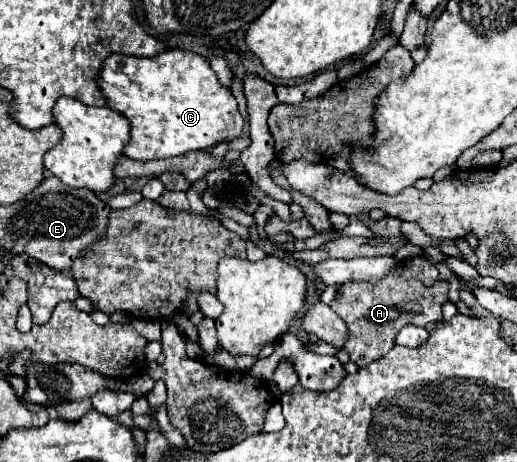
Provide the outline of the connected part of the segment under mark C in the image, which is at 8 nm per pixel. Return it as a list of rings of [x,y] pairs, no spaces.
[[[167,49],[155,57],[127,57],[113,53],[103,61],[103,71],[97,81],[107,97],[107,105],[131,121],[131,139],[123,149],[131,159],[153,161],[177,157],[189,151],[207,151],[223,141],[241,137],[243,117],[237,111],[237,101],[231,95],[231,89],[221,85],[217,73],[209,67],[209,61],[197,53],[181,49]]]

